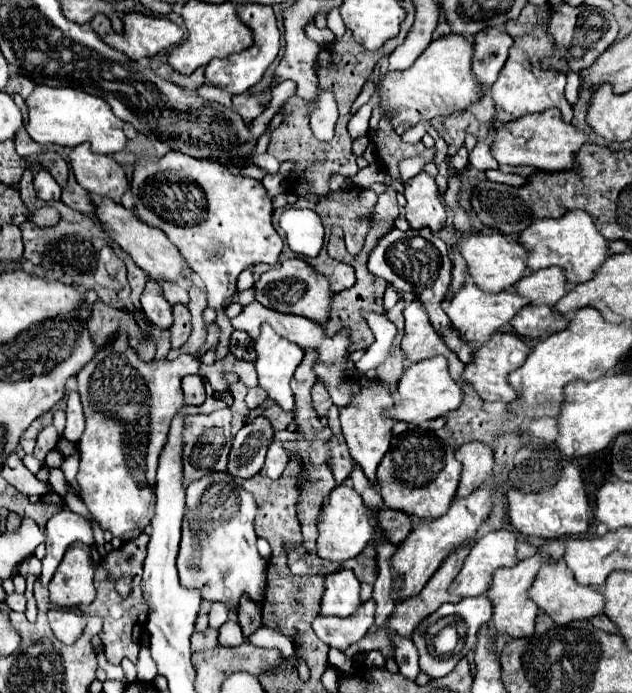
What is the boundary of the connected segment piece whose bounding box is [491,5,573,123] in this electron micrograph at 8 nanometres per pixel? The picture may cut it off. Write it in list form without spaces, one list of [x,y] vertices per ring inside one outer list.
[[[527,5],[523,9],[523,13],[519,15],[519,19],[507,21],[507,25],[505,25],[505,31],[511,33],[511,37],[515,37],[515,45],[513,45],[509,59],[503,65],[497,81],[491,85],[491,97],[495,101],[497,119],[501,123],[511,123],[527,113],[541,113],[551,107],[557,107],[561,111],[563,121],[572,121],[573,110],[569,101],[565,99],[567,75],[555,73],[555,71],[543,71],[539,67],[541,57],[551,53],[551,37],[547,37],[547,33],[543,33],[543,25],[547,21],[547,9],[549,9],[547,5],[541,5],[541,7]]]

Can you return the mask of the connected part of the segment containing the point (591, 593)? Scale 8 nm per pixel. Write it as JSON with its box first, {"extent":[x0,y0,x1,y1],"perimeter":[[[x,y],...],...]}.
{"extent":[529,559,605,625],"perimeter":[[[559,559],[557,563],[543,565],[543,569],[537,573],[537,579],[531,587],[529,597],[559,625],[567,625],[571,621],[587,621],[605,611],[603,593],[597,587],[579,585],[563,559]]]}

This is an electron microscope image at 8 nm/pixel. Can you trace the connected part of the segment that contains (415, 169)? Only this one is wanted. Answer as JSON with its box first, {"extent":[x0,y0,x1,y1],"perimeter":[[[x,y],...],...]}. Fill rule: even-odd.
{"extent":[401,147,435,181],"perimeter":[[[435,147],[425,149],[423,153],[419,153],[419,155],[413,157],[413,159],[401,161],[401,177],[403,177],[405,181],[413,179],[413,177],[415,177],[419,171],[423,171],[423,167],[425,167],[429,161],[433,161],[433,159],[435,159]]]}

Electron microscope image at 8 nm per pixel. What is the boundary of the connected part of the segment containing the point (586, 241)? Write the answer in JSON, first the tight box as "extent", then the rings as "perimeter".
{"extent":[519,209,609,285],"perimeter":[[[581,209],[569,211],[557,219],[535,219],[525,231],[521,231],[519,241],[531,249],[531,257],[527,259],[529,269],[537,271],[551,265],[563,267],[571,285],[591,281],[591,277],[595,277],[595,271],[609,257],[609,241],[597,231],[595,219]]]}

